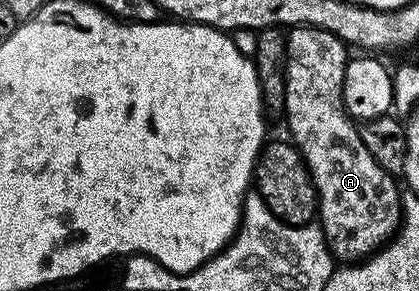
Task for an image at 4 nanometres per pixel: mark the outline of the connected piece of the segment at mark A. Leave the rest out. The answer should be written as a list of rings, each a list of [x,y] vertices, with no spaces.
[[[291,27],[286,36],[286,106],[284,116],[290,126],[289,138],[299,153],[305,157],[306,170],[310,172],[314,188],[318,194],[318,214],[322,232],[326,234],[326,245],[335,260],[346,265],[353,265],[374,254],[397,232],[402,221],[402,199],[398,195],[395,176],[386,171],[374,160],[372,153],[363,146],[357,148],[358,155],[309,155],[310,135],[322,131],[326,123],[338,123],[342,126],[342,135],[354,139],[356,123],[342,106],[342,86],[348,62],[348,48],[332,33],[315,27]]]

